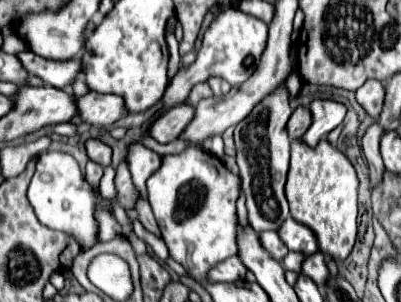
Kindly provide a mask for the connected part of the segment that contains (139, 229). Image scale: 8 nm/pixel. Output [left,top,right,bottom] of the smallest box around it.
[132,220,169,263]

